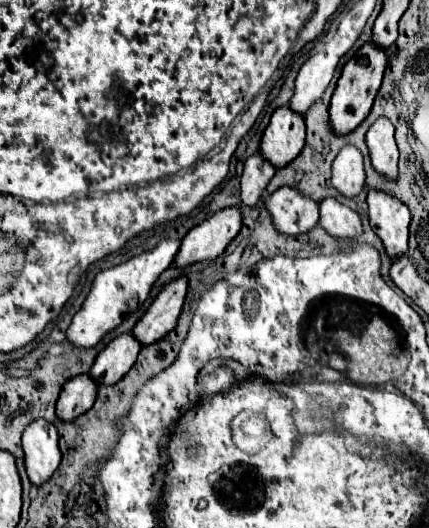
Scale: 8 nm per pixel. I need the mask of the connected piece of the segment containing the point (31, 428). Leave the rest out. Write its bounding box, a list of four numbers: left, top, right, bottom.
[23,420,61,486]

